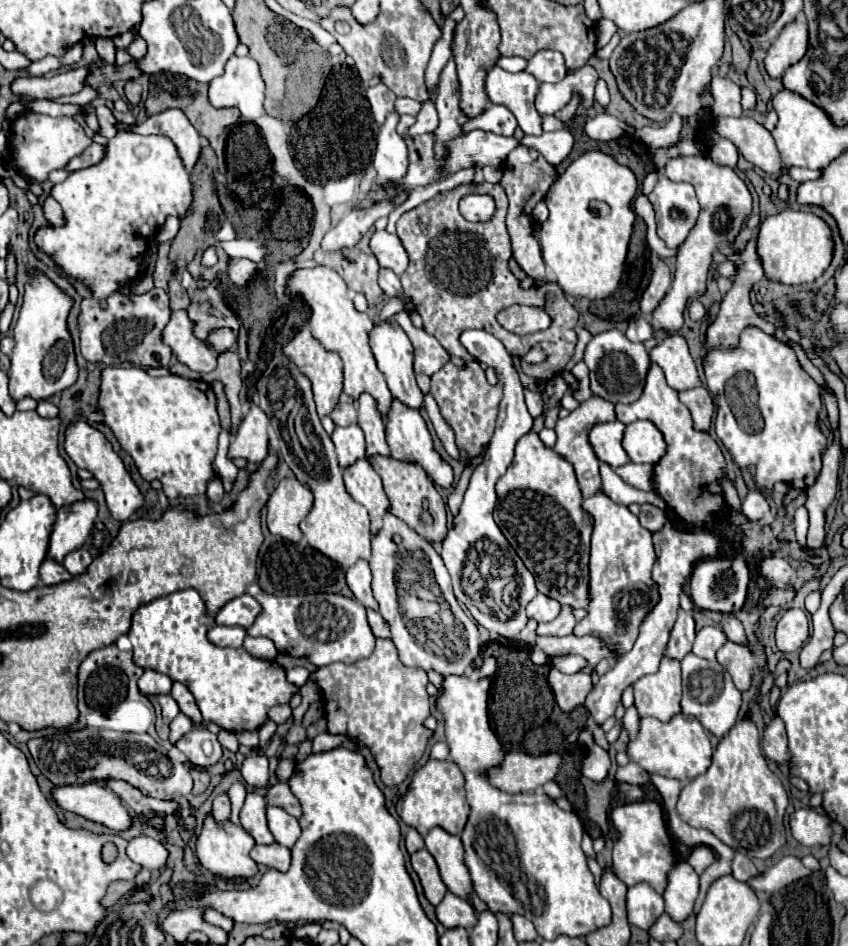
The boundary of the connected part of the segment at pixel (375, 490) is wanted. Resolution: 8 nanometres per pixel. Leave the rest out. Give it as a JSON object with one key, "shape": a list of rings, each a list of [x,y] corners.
{"shape":[[[362,458],[344,470],[344,484],[346,484],[348,494],[356,502],[366,506],[370,514],[370,522],[372,522],[372,534],[376,534],[382,526],[382,516],[386,508],[390,506],[388,496],[384,494],[380,476],[370,466],[370,462]]]}

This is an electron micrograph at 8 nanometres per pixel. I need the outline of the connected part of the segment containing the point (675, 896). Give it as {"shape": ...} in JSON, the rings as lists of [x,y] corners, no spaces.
{"shape":[[[678,862],[668,874],[668,888],[664,892],[666,914],[674,922],[684,922],[692,914],[698,894],[698,874],[688,862]]]}

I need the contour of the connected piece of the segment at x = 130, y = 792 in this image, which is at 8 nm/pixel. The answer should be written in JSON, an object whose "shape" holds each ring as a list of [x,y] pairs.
{"shape":[[[104,780],[104,784],[114,790],[116,794],[120,794],[128,806],[138,812],[138,814],[175,814],[178,812],[178,804],[176,802],[164,802],[158,798],[148,798],[144,794],[140,794],[140,790],[136,790],[134,786],[128,786],[128,782],[120,782],[120,780]]]}

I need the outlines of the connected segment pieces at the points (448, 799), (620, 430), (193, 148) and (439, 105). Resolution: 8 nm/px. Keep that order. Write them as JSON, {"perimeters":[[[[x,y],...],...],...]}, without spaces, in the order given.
{"perimeters":[[[[428,760],[422,768],[416,770],[408,792],[396,804],[398,816],[412,828],[416,828],[422,836],[428,834],[434,826],[444,828],[448,834],[460,834],[466,826],[470,806],[466,802],[464,792],[464,776],[452,760]]],[[[620,420],[606,422],[606,424],[596,424],[590,430],[590,444],[594,446],[596,456],[602,462],[610,464],[612,468],[618,468],[618,466],[630,462],[626,450],[622,448],[624,430],[626,430],[626,424],[622,424]]],[[[168,108],[160,114],[148,116],[144,118],[140,124],[124,124],[124,122],[116,122],[116,130],[128,130],[128,132],[136,132],[136,134],[162,134],[172,138],[172,142],[176,144],[184,166],[188,170],[194,168],[198,156],[200,156],[200,148],[202,148],[202,140],[198,130],[190,124],[190,120],[186,118],[186,114],[178,108]]],[[[454,58],[446,64],[440,76],[438,84],[438,96],[436,96],[436,110],[440,116],[440,126],[436,128],[436,154],[444,156],[444,142],[462,136],[462,126],[468,122],[464,112],[460,110],[460,84],[456,78],[456,64]]]]}

